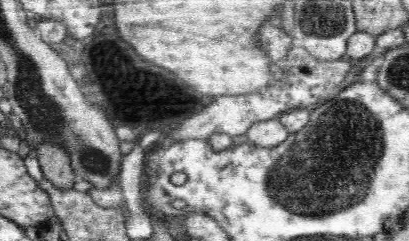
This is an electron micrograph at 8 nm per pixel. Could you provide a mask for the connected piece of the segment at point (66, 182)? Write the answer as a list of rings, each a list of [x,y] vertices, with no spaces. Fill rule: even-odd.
[[[43,143],[36,147],[43,177],[61,191],[73,189],[78,179],[73,171],[68,153],[58,145]]]

